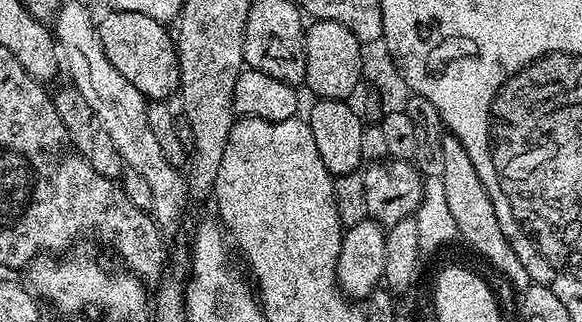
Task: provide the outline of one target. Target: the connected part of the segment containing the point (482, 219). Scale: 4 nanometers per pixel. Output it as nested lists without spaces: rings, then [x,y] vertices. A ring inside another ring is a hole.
[[[450,133],[444,134],[441,150],[445,153],[445,169],[441,176],[445,185],[445,201],[449,201],[449,213],[453,213],[455,229],[460,240],[464,239],[489,266],[500,271],[519,293],[531,286],[531,278],[521,265],[517,253],[513,253],[513,245],[501,233],[501,221],[497,221],[497,213],[493,213],[493,201],[489,201],[489,193],[485,193],[485,185],[481,185],[481,177],[477,177],[477,169],[473,169],[473,161],[469,161],[469,153],[465,153],[465,145],[457,141]]]

